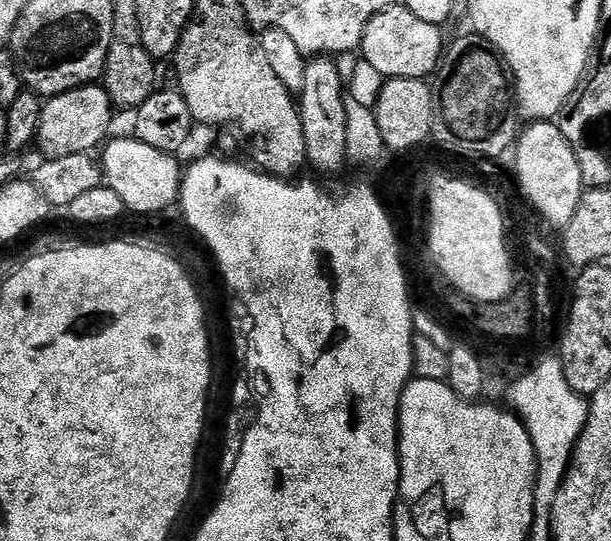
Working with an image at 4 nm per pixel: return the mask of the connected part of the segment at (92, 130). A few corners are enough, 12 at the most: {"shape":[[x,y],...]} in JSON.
{"shape":[[73,87],[42,104],[36,147],[47,159],[101,148],[110,98]]}

